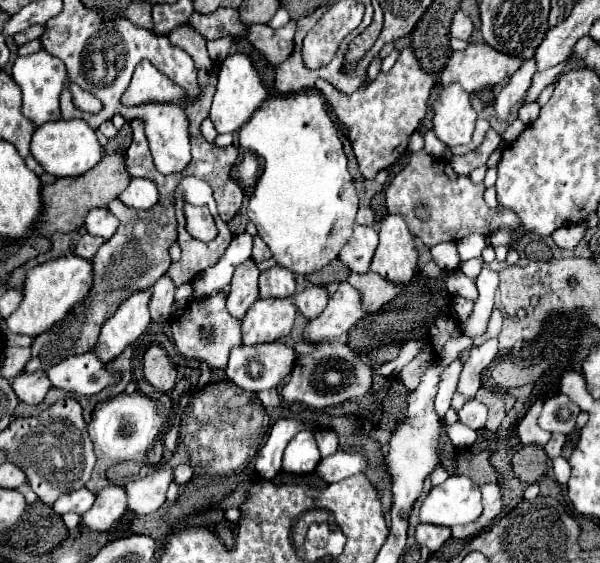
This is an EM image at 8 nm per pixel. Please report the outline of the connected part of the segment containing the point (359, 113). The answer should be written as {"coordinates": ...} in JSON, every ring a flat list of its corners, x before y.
{"coordinates":[[410,47,400,53,398,61,388,73,378,73,376,79,364,81,352,95,338,91,324,79,316,81,316,89,328,99,338,121,348,127,348,139,356,153,360,173,366,179,374,179,380,169,390,167,406,151,410,135,418,129,420,121,428,113,428,99,434,85,436,79,420,71,420,65]]}

